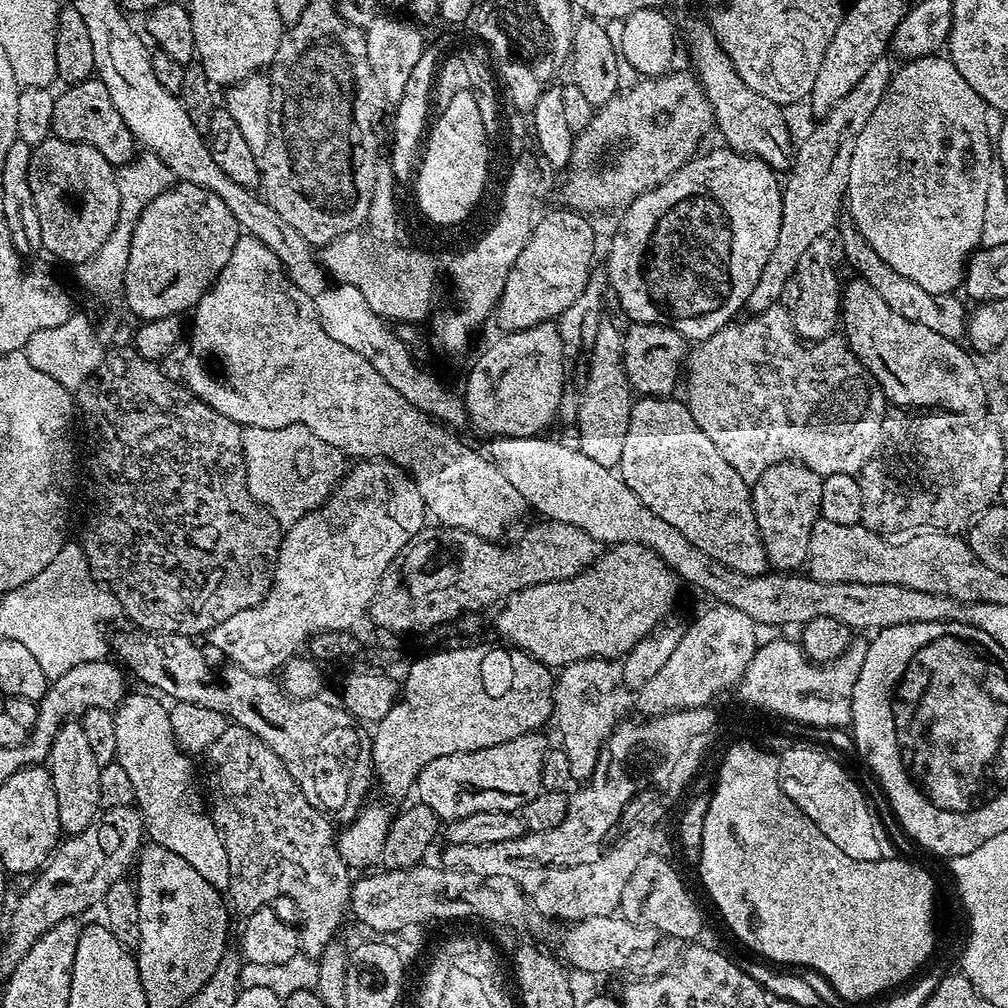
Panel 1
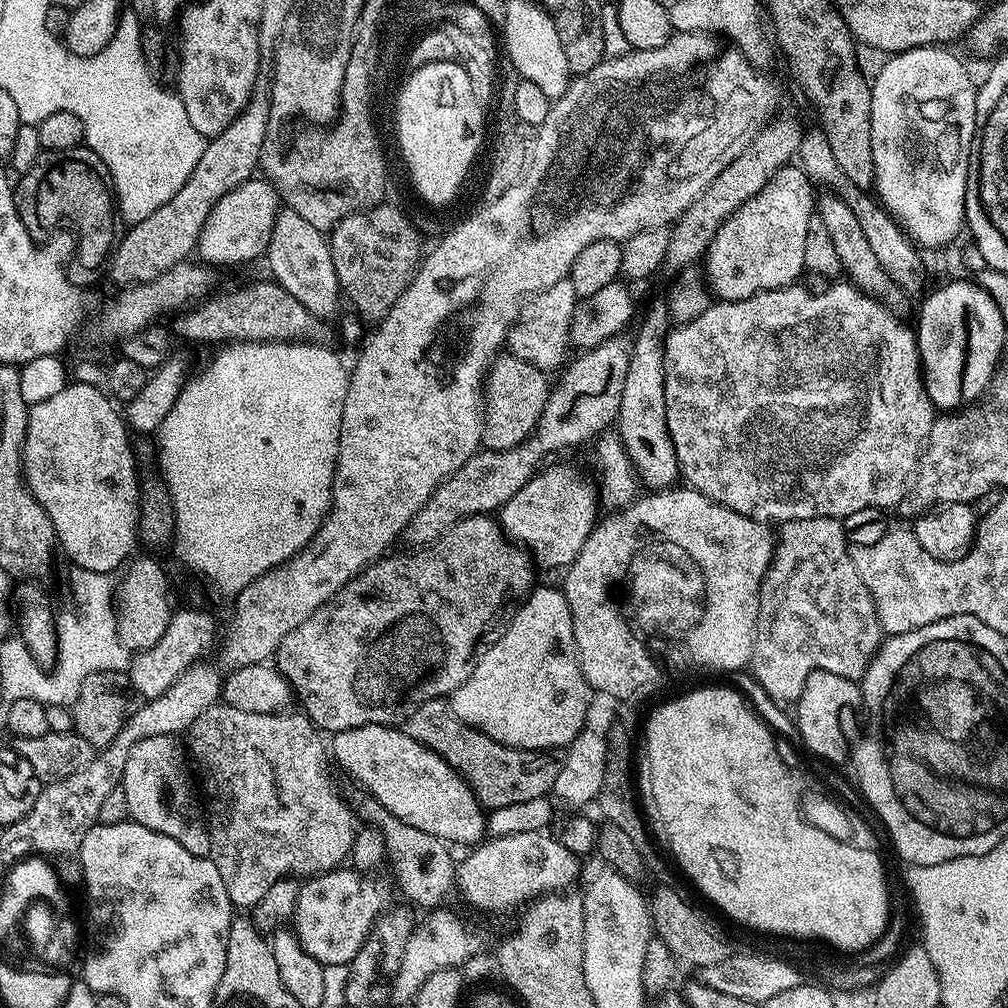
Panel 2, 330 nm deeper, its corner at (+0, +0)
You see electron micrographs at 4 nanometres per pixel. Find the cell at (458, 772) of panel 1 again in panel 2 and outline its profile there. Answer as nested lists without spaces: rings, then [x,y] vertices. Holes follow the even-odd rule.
[[[363,724],[337,732],[331,740],[330,752],[334,760],[368,791],[371,799],[393,812],[399,820],[426,830],[452,846],[472,846],[485,839],[486,812],[472,787],[427,744],[407,736],[399,727],[386,724]]]

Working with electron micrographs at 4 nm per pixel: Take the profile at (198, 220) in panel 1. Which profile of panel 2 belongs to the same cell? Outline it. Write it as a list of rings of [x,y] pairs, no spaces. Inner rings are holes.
[[[253,178],[239,184],[212,206],[201,226],[194,247],[197,253],[200,251],[199,259],[205,265],[217,266],[216,264],[240,264],[243,260],[254,259],[259,252],[261,255],[268,247],[277,211],[278,193],[267,179]]]

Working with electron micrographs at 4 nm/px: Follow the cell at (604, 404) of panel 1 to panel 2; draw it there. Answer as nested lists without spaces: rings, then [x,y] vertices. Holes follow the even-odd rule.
[[[564,464],[546,468],[533,475],[530,483],[522,486],[514,498],[504,503],[498,512],[498,523],[505,536],[530,549],[539,567],[541,564],[544,568],[564,570],[578,555],[598,523],[598,492],[574,469],[567,468]]]

